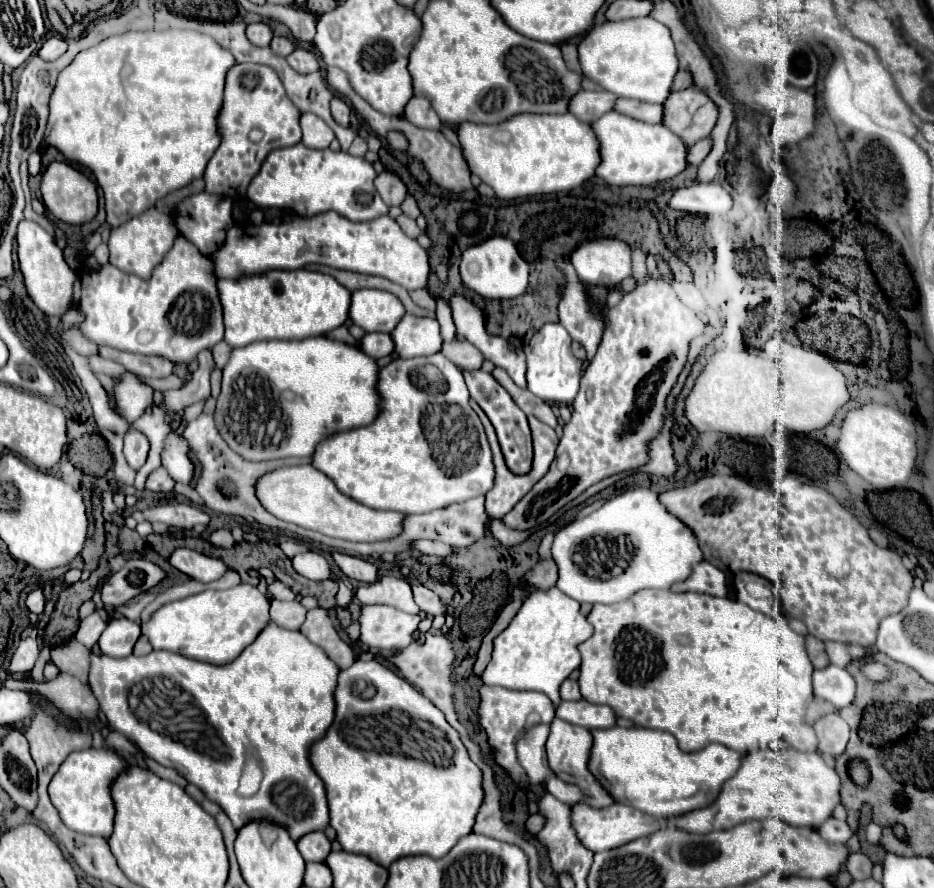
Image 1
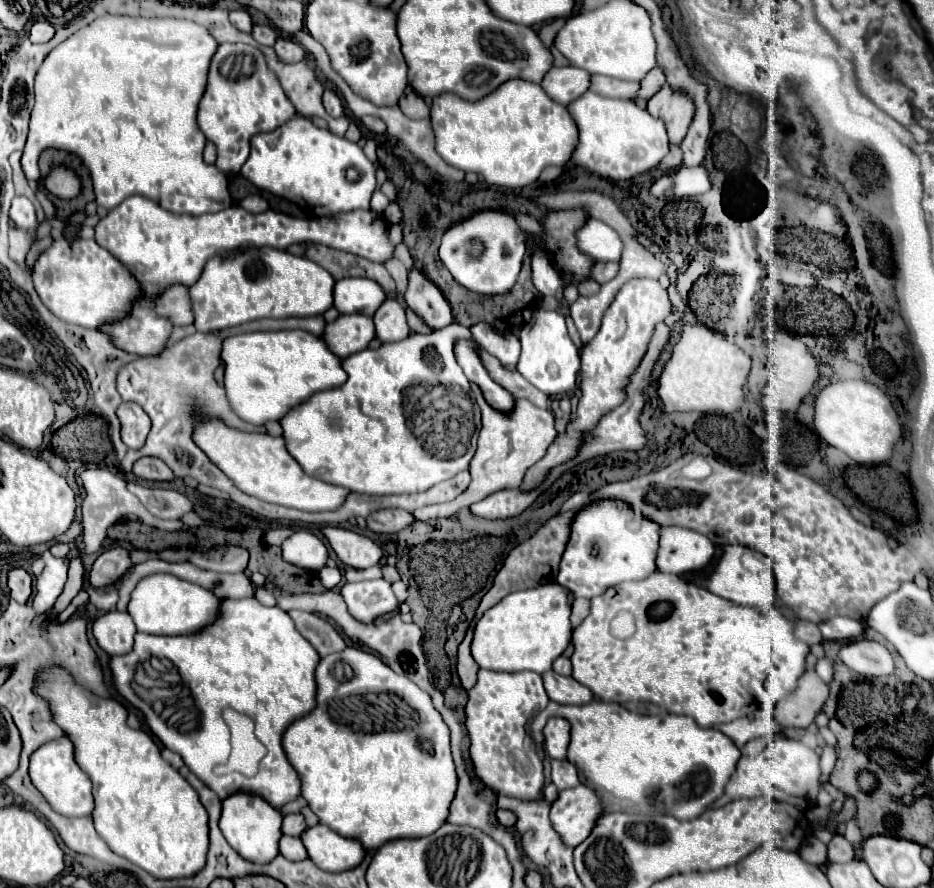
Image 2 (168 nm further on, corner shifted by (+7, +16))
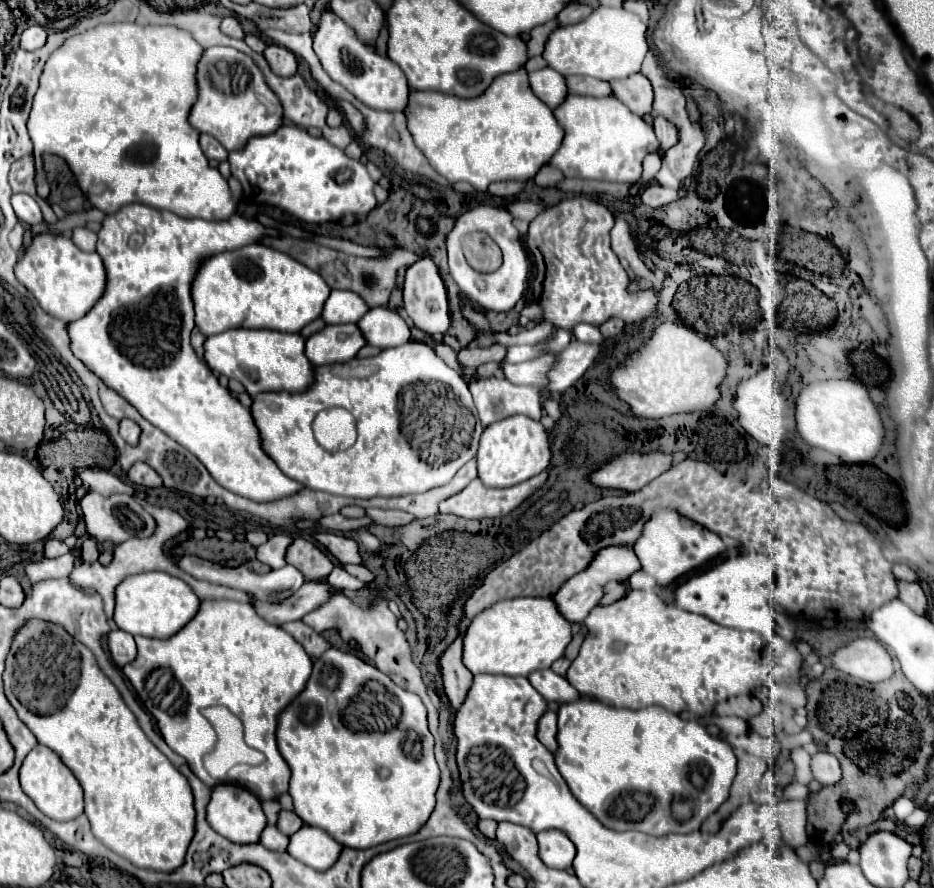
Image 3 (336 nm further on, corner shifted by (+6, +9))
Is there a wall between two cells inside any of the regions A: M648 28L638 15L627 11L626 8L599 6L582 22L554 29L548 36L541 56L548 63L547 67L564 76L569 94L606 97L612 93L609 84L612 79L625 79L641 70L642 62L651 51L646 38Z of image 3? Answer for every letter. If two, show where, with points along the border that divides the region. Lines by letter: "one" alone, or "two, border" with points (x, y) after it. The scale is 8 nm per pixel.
A: two, border (564, 76), (566, 74), (588, 75), (608, 82)

